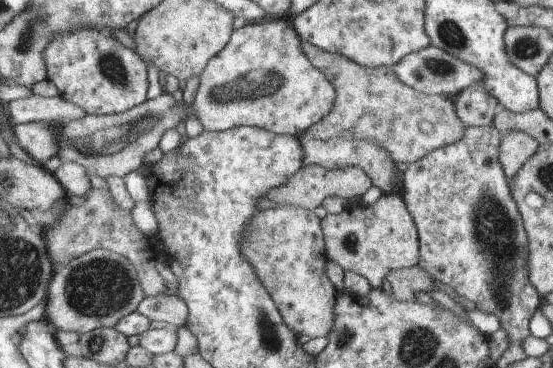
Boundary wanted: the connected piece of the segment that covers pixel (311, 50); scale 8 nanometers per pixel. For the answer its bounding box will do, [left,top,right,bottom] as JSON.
[303,41,467,166]

